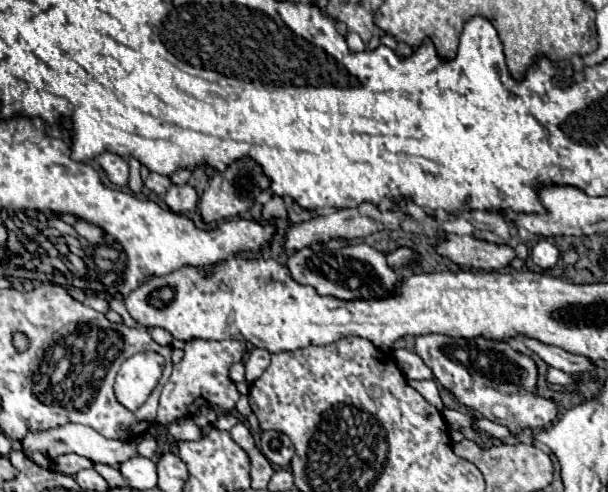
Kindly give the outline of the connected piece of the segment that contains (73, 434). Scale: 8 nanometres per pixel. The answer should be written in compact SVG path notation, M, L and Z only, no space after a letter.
M66 424L66 426L60 426L60 428L48 430L48 432L28 434L22 440L22 450L24 450L26 456L30 456L32 452L38 450L38 452L42 452L48 458L56 458L56 456L74 452L74 454L80 454L80 456L92 460L92 462L102 462L102 464L108 464L112 468L118 468L120 462L126 462L128 458L138 456L134 440L124 440L124 442L122 440L108 440L108 438L100 436L96 430L92 430L88 426L82 426L82 424Z

